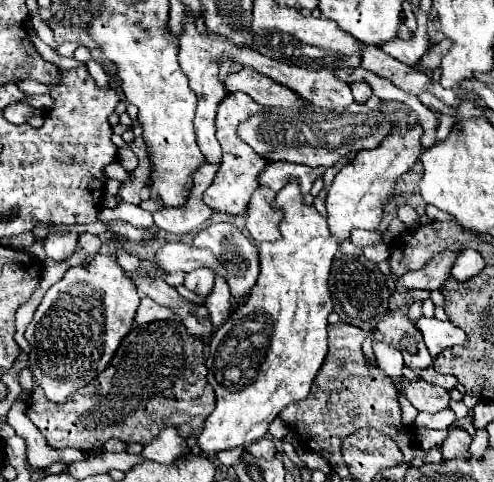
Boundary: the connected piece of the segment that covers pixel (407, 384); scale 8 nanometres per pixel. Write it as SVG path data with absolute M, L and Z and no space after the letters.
M399 377L399 381L393 381L393 383L395 383L395 387L401 389L401 393L409 399L409 403L417 411L437 413L437 411L449 407L449 393L447 393L447 389L441 389L437 385L429 385L423 379L407 381L405 377Z

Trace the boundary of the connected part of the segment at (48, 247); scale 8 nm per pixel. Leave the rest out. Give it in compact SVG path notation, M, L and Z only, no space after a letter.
M55 233L55 235L49 235L45 239L45 253L47 253L47 259L51 261L65 261L73 249L75 249L75 241L77 241L77 235L75 233Z

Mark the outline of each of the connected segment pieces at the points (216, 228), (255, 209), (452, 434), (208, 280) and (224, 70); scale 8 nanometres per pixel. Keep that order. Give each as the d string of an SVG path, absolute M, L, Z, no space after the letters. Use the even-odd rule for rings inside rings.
M213 223L195 235L193 245L211 249L213 255L221 261L221 265L227 271L225 279L227 279L227 285L229 285L235 301L241 301L251 291L251 287L255 285L255 281L259 277L259 255L257 255L257 247L251 243L251 239L239 227L235 227L231 223Z
M261 187L253 193L247 209L247 231L255 245L261 241L275 241L279 235L279 223L283 219L283 211L275 207L275 191L269 187Z
M449 427L447 431L449 431L449 435L441 445L443 459L455 459L455 457L467 453L467 449L471 445L471 435L461 427Z
M207 267L195 269L195 271L191 271L191 273L185 275L183 285L185 285L189 291L201 295L201 297L207 297L207 295L211 293L211 289L213 289L213 271L207 269Z
M221 59L219 61L219 79L223 83L226 77L231 73L236 73L243 68L239 63L229 61L229 59Z

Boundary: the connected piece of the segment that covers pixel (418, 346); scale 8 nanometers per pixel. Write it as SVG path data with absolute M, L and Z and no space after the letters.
M409 305L391 309L389 315L377 323L377 329L383 333L385 343L389 343L391 347L403 353L407 367L423 369L431 365L433 357L425 349L421 331L417 329L415 319L407 317L407 311L409 311Z

